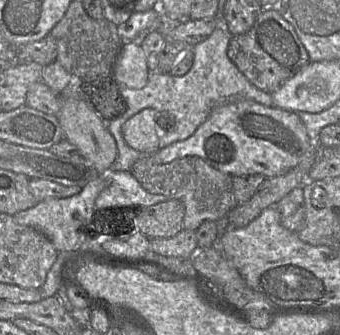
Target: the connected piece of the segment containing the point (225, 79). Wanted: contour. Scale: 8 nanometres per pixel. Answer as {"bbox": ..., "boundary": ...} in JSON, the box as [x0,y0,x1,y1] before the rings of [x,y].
{"bbox":[106,27,273,171],"boundary":[[[216,27],[207,39],[192,47],[193,64],[185,75],[173,76],[170,73],[153,70],[146,86],[142,89],[130,89],[118,83],[118,89],[127,108],[121,116],[106,122],[107,129],[117,145],[117,157],[111,165],[110,171],[130,171],[132,165],[139,158],[149,155],[131,148],[122,135],[122,125],[145,108],[155,109],[161,115],[168,114],[170,117],[172,127],[167,125],[167,120],[165,120],[164,127],[162,127],[160,119],[156,124],[159,149],[162,149],[176,141],[189,138],[207,120],[214,108],[227,102],[249,99],[266,106],[273,106],[271,93],[264,92],[253,85],[229,59],[227,50],[231,38],[229,28]]]}

